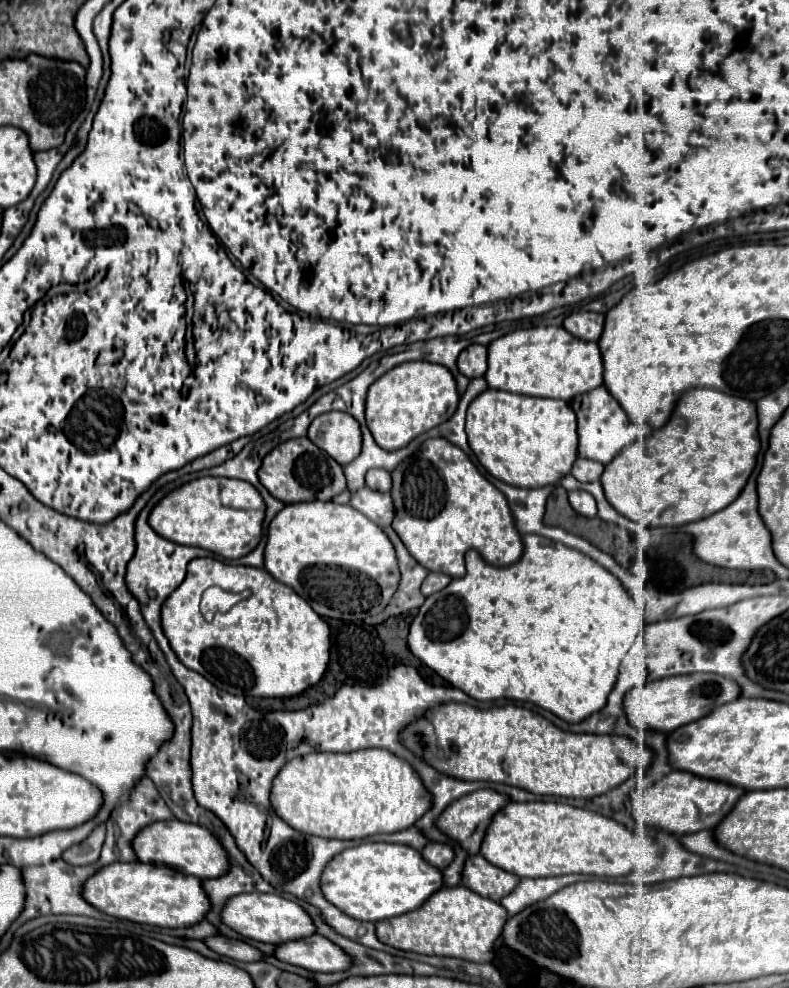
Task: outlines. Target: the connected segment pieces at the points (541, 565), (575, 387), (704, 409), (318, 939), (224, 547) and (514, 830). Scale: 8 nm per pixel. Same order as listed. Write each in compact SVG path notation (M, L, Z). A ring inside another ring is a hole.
M524 535L522 541L524 541L524 555L518 563L514 563L510 567L488 565L480 557L478 551L470 549L466 553L466 575L460 579L452 579L448 587L426 597L424 605L420 607L418 615L414 617L414 621L410 625L408 647L414 657L418 657L424 665L434 669L444 681L462 689L466 695L470 695L478 701L496 701L496 699L530 701L530 703L540 705L542 709L552 711L554 715L558 715L560 719L564 719L568 723L580 723L586 717L590 717L592 713L604 709L606 699L608 699L610 691L614 689L620 661L628 653L630 645L634 645L634 639L636 639L636 635L634 635L634 601L632 601L630 593L624 589L624 585L602 565L594 563L594 559L590 559L588 555L584 555L576 549L570 549L562 543L554 543L540 535Z
M534 327L534 329L520 329L514 333L508 333L488 345L488 371L484 379L492 389L506 389L510 393L570 401L576 395L588 393L604 383L604 363L602 363L598 343L582 341L570 335L564 327Z
M690 389L678 399L666 427L632 443L622 455L616 455L614 461L606 465L602 475L604 495L620 515L644 527L680 527L710 517L736 501L756 467L758 453L760 437L754 401L726 395L716 389Z
M312 935L310 939L298 939L294 943L278 945L274 953L280 961L304 967L308 971L346 971L352 967L354 959L342 951L336 943L326 939L324 935Z
M200 477L168 493L150 513L148 523L168 541L194 545L218 555L248 555L262 539L266 505L262 495L240 479Z
M512 801L494 815L482 843L482 855L492 865L518 877L552 877L566 873L620 877L638 867L654 871L660 863L660 845L644 831L644 825L628 829L600 813L556 801Z

